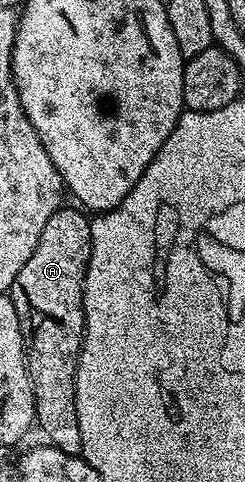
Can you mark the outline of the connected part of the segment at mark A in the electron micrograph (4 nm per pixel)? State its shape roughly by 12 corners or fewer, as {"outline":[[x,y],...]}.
{"outline":[[91,217],[48,218],[16,281],[34,418],[81,456],[76,370]]}

